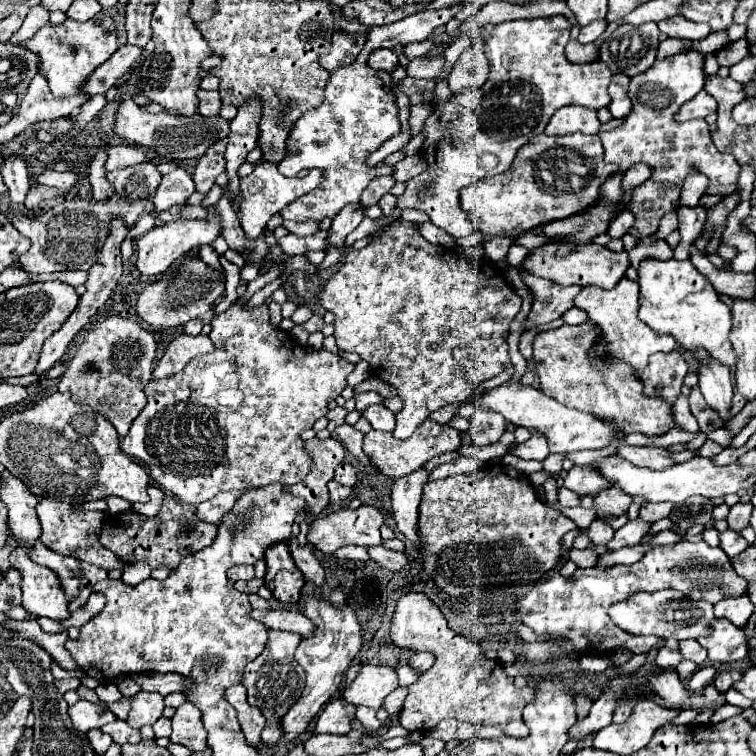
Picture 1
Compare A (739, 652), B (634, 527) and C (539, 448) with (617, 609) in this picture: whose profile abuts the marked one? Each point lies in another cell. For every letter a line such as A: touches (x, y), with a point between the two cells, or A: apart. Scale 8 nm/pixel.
A: touches (710, 632)
B: apart
C: apart

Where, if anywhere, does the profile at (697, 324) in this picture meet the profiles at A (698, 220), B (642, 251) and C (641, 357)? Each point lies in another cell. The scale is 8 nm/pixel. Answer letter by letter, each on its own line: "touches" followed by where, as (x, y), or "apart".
A: touches (681, 259)
B: touches (653, 258)
C: touches (647, 324)

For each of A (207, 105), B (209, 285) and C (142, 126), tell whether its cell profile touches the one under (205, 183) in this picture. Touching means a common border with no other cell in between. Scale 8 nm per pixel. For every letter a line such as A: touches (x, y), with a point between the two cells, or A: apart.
A: apart
B: apart
C: touches (209, 145)

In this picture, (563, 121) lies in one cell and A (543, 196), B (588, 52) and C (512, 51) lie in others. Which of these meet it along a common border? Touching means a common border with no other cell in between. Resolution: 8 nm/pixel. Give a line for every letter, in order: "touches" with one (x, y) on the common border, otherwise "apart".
A: touches (581, 132)
B: apart
C: touches (566, 106)

